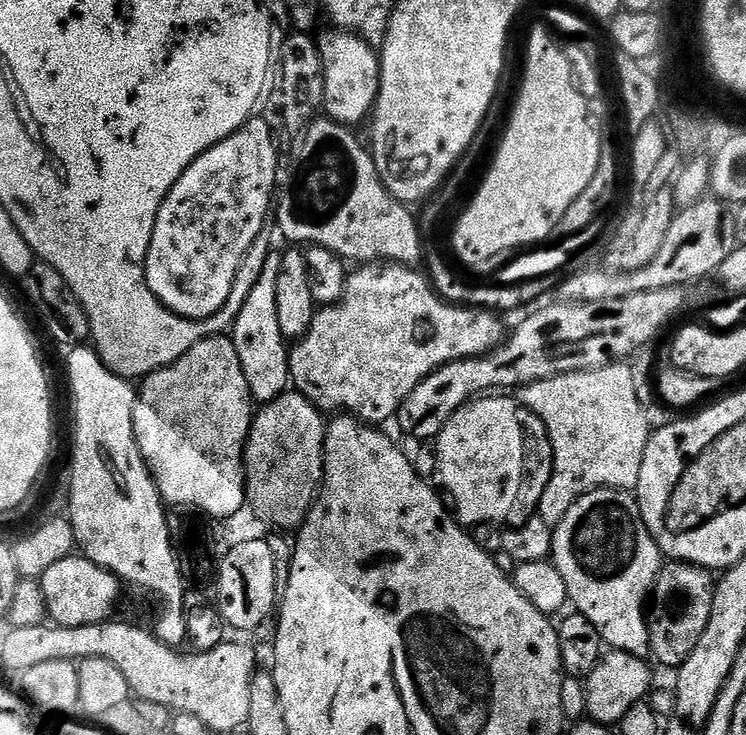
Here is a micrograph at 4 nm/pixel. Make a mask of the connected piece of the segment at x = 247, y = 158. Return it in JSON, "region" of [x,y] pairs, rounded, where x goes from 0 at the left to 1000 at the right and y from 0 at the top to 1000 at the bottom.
{"region":[[[339,158],[314,184],[295,190],[265,214],[229,256],[209,293],[193,366],[202,397],[232,424],[252,434],[273,434],[302,414],[324,351],[358,306],[373,239],[373,215],[375,207],[361,169],[351,158]]]}

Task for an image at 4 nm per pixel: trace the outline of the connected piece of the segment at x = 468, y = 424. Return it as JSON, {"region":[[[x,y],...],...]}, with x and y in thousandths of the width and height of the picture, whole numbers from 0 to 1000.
{"region":[[[649,536],[629,544],[602,569],[583,600],[584,642],[595,657],[594,668],[606,673],[603,686],[618,714],[676,707],[685,699],[686,690],[697,675],[697,661],[702,656],[702,582],[697,578],[698,556],[693,546],[688,540],[686,546],[681,539],[685,537]]]}

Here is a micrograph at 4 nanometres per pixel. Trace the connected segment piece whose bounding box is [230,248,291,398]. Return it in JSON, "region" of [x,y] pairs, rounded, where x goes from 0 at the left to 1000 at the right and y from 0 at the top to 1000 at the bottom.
{"region":[[[365,339],[358,347],[351,374],[335,395],[330,412],[319,424],[319,433],[308,448],[308,461],[319,478],[320,491],[330,513],[330,522],[335,525],[339,540],[369,541],[379,537],[390,521],[387,487],[390,484],[385,461],[373,437],[370,418],[370,380],[375,367],[379,344],[374,339]]]}

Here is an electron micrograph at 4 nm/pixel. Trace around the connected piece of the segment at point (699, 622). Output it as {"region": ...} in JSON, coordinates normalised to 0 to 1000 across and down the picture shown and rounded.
{"region":[[[895,765],[886,771],[871,807],[871,831],[867,834],[871,863],[869,880],[875,899],[879,897],[882,902],[901,909],[899,912],[910,912],[920,895],[925,895],[930,879],[936,879],[936,868],[941,868],[941,857],[946,857],[946,846],[952,846],[952,824],[957,824],[958,801],[960,789],[948,773],[916,765]]]}

